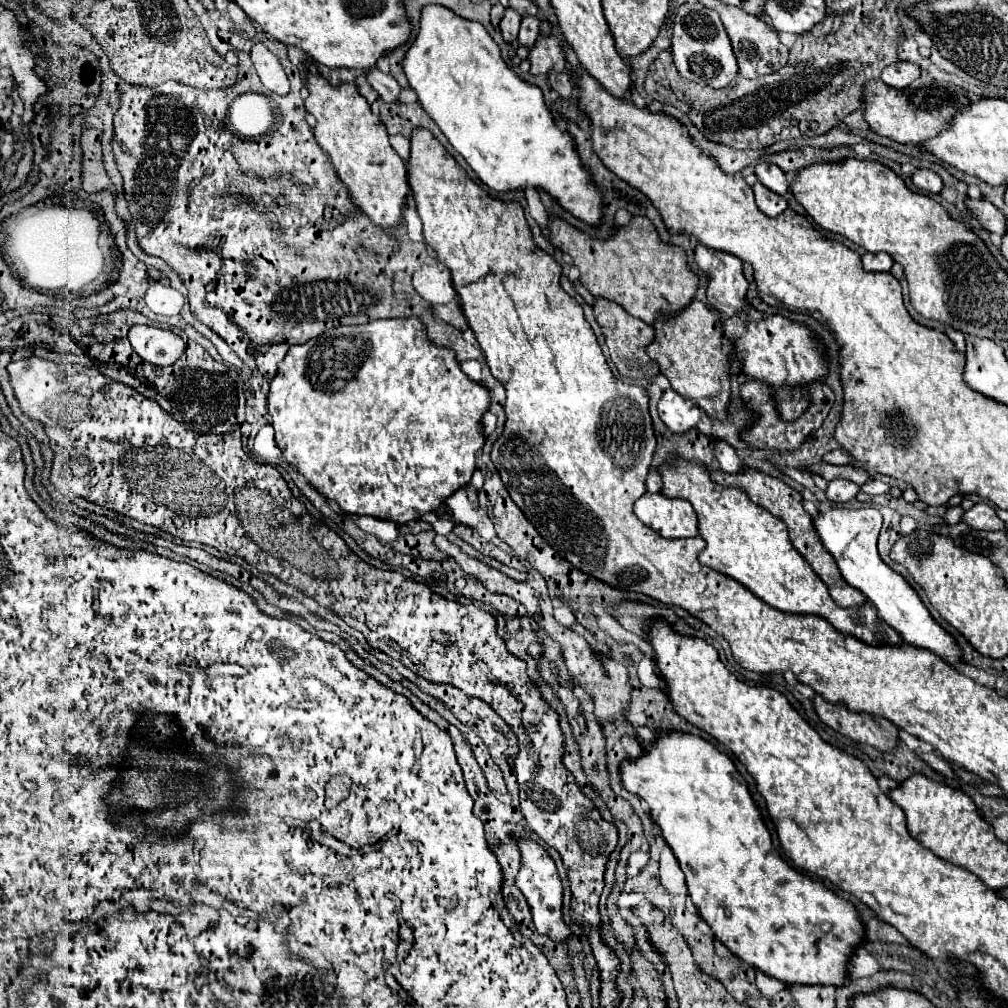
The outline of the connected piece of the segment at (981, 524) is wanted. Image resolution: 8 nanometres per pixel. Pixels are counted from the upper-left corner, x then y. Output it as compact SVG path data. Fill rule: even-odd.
M989 503L973 505L969 511L963 513L961 521L973 529L983 529L983 531L1003 531L1005 529L1005 523L995 515L993 505Z

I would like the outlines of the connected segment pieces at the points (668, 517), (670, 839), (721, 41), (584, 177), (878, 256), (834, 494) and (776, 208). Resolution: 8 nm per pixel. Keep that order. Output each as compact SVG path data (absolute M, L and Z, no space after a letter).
M645 493L635 501L635 515L665 539L697 537L697 515L689 501Z
M667 731L667 733L659 733L655 739L653 739L653 745L649 745L647 749L643 749L643 753L639 757L629 757L625 761L621 761L619 765L619 775L621 775L621 785L623 789L627 789L629 793L637 795L639 799L643 799L649 809L651 809L651 819L661 827L663 831L663 839L667 841L667 845L673 849L683 873L685 873L685 881L687 881L687 891L689 891L689 897L693 901L693 905L697 907L699 911L699 917L713 929L713 935L715 939L719 939L735 957L747 961L749 965L753 965L755 969L763 971L765 975L771 975L787 985L793 985L793 983L807 983L807 985L843 985L845 983L845 977L847 977L847 959L851 955L851 951L861 943L863 939L863 925L857 917L857 911L855 907L837 897L831 889L827 889L821 881L815 881L803 873L799 873L797 869L789 867L773 849L773 843L771 843L771 835L769 835L769 829L765 827L763 819L761 819L761 811L759 807L753 803L751 795L749 795L749 789L743 781L743 777L739 775L737 767L733 765L733 761L721 753L719 749L715 749L709 741L701 739L699 735L691 735L691 733L681 733L681 731Z
M697 1L683 3L675 15L673 37L671 37L671 55L673 55L673 63L679 71L679 75L693 83L709 85L713 89L723 89L737 75L737 59L735 59L735 53L731 49L729 37L723 29L719 15L715 11L703 7Z
M439 3L421 7L419 31L413 45L405 53L403 71L427 115L439 125L453 149L463 155L463 159L489 189L545 189L571 215L591 225L597 225L601 221L601 193L595 189L589 173L583 169L581 159L573 147L573 139L567 135L567 131L555 127L553 117L543 101L541 89L521 81L505 65L497 43L489 37L487 29L481 23L461 19Z
M865 253L863 255L863 269L865 271L889 271L893 267L893 259L887 253Z
M845 479L829 481L829 487L825 491L829 501L833 501L833 503L847 503L847 501L855 499L857 493L859 493L859 485L853 481L845 481Z
M755 183L755 185L753 185L753 191L755 191L757 207L759 207L765 215L769 215L769 217L781 215L781 213L787 209L787 205L789 205L789 201L787 201L785 197L769 191L769 189L767 189L765 185L761 185L761 183Z

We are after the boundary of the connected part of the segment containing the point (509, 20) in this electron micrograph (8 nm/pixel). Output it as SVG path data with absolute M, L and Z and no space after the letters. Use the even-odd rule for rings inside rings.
M507 9L499 27L501 27L501 35L505 39L505 43L513 43L517 39L517 31L519 31L519 25L521 25L521 17L513 11L513 9Z

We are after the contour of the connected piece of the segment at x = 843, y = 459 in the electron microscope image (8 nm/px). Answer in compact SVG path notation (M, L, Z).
M835 449L835 451L825 453L825 455L823 455L823 461L835 463L835 465L843 465L843 463L851 463L851 455L845 453L843 449Z

